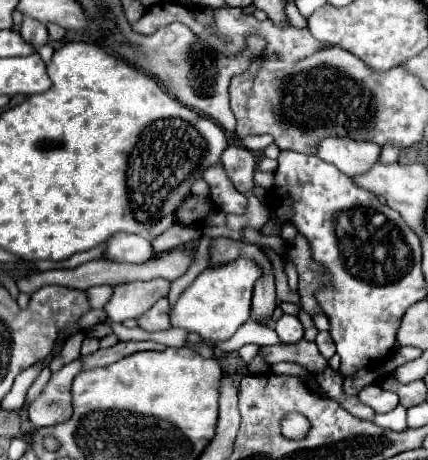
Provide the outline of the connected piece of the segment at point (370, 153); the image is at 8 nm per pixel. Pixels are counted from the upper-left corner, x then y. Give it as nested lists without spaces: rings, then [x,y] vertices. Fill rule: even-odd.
[[[327,138],[321,140],[317,156],[329,164],[335,164],[339,172],[347,174],[349,178],[369,172],[375,162],[379,160],[381,148],[371,142],[359,140],[343,140],[343,138]]]

